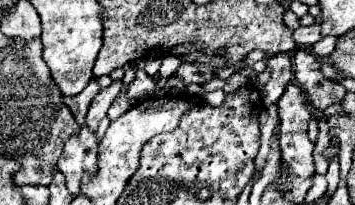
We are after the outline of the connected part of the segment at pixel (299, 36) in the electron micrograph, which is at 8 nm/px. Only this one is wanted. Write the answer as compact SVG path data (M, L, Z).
M313 24L313 26L299 26L295 32L293 32L293 40L299 44L299 46L311 46L315 42L319 42L323 38L321 34L321 24Z

